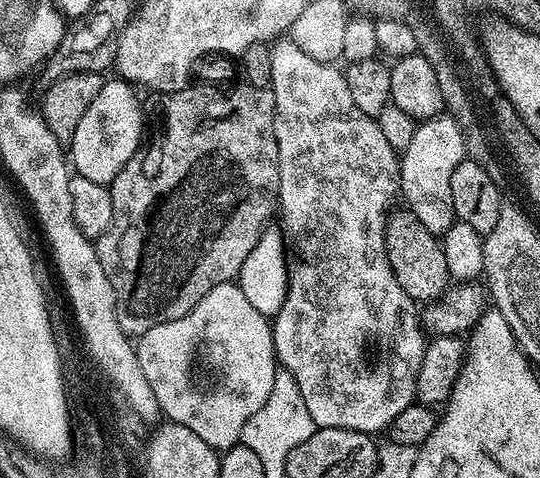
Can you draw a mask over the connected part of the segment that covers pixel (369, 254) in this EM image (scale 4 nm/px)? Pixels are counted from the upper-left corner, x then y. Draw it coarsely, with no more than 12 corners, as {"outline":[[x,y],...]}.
{"outline":[[271,45],[287,294],[320,429],[379,435],[425,333],[389,267],[400,154]]}

